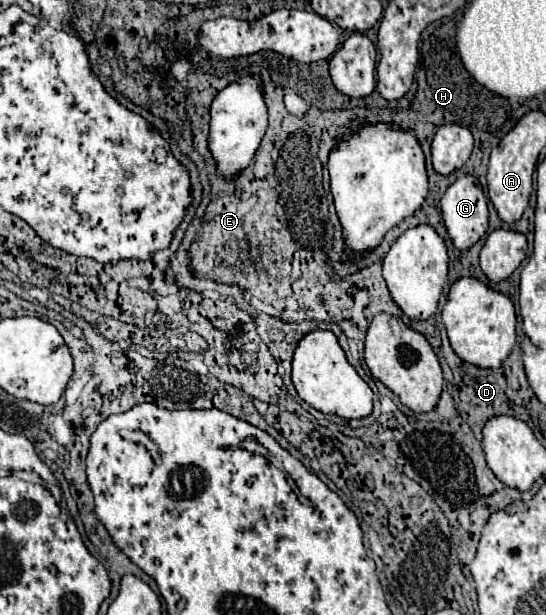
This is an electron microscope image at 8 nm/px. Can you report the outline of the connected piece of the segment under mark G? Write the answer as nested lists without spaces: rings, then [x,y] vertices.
[[[462,175],[460,179],[456,179],[442,195],[440,209],[442,209],[448,235],[452,237],[454,245],[462,251],[472,247],[488,231],[488,201],[484,197],[482,185],[478,183],[476,175]]]

